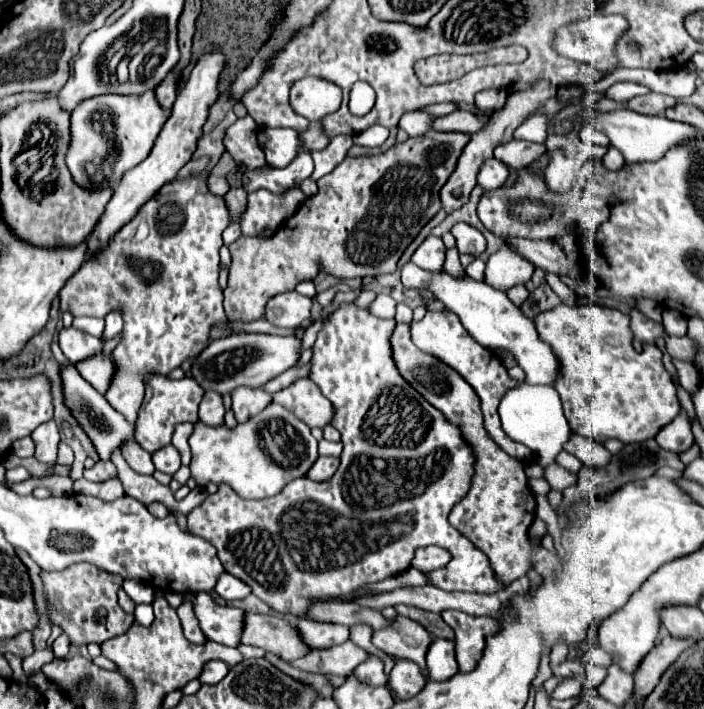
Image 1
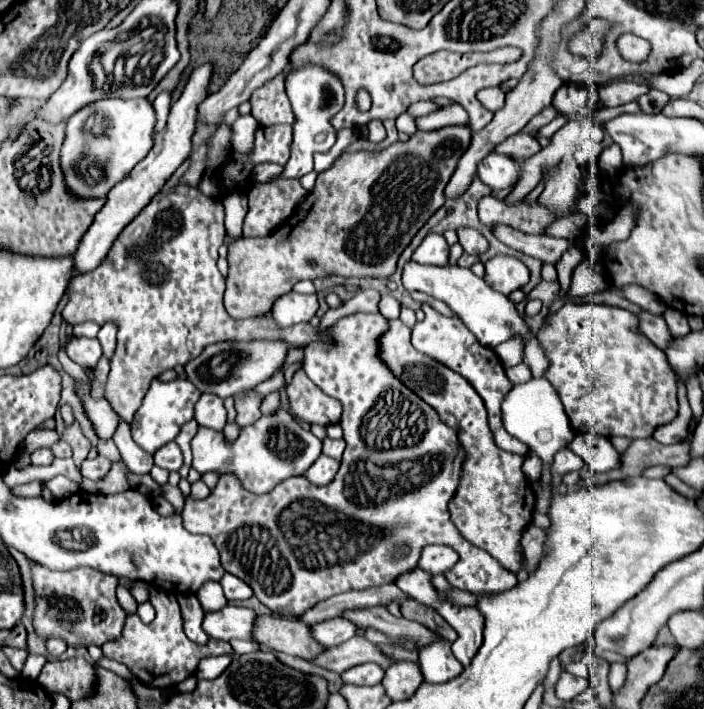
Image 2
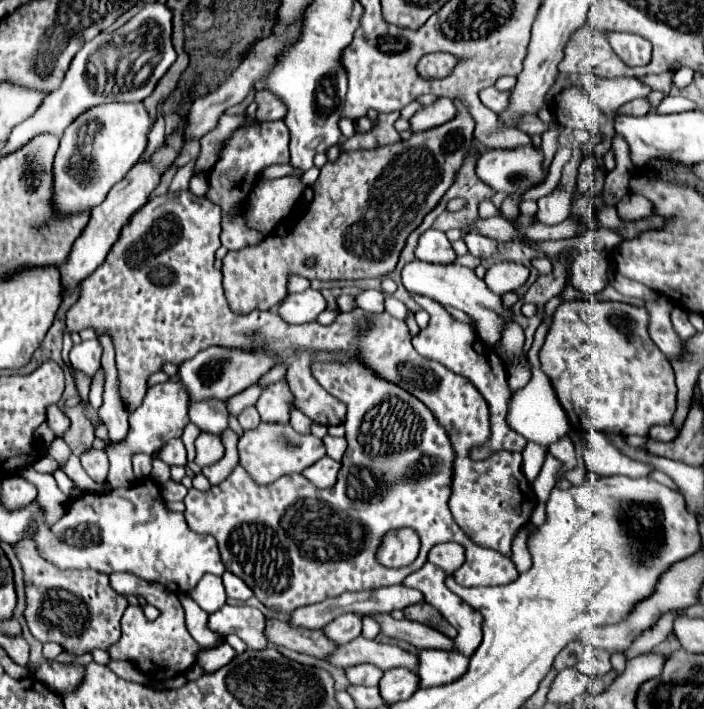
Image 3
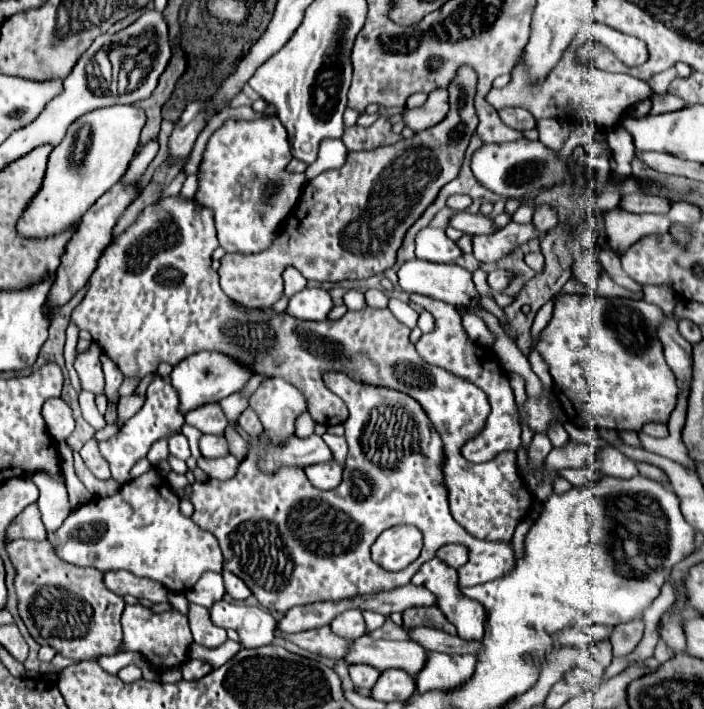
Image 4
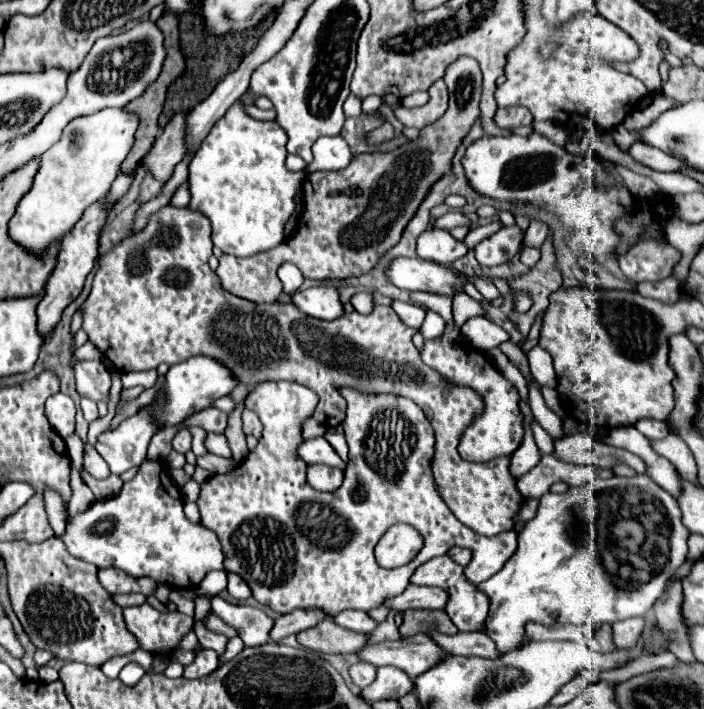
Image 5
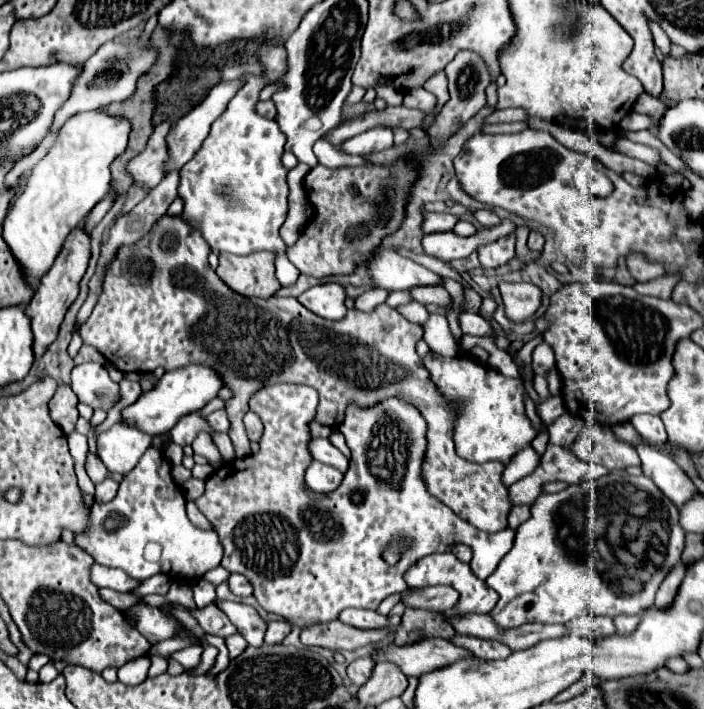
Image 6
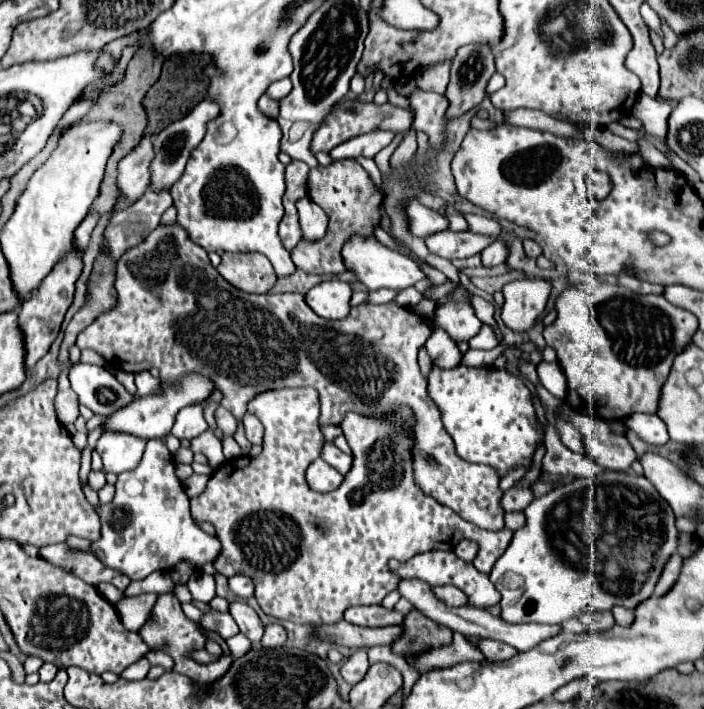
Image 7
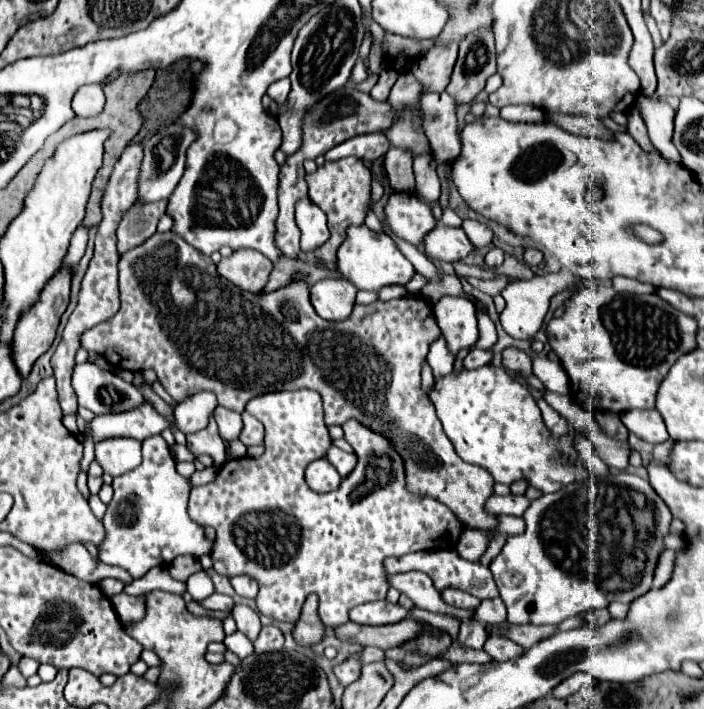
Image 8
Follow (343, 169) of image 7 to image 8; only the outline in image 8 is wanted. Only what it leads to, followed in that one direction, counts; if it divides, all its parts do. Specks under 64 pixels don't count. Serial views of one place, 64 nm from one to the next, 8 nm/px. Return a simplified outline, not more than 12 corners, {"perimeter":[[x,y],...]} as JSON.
{"perimeter":[[358,158],[308,174],[310,200],[328,216],[330,240],[314,254],[336,270],[346,228],[364,224],[370,170]]}

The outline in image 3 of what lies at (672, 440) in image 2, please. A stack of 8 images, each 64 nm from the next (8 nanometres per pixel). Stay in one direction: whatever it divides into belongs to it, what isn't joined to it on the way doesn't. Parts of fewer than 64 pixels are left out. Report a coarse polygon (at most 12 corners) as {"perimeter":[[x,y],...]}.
{"perimeter":[[654,426],[648,436],[670,442],[678,436],[672,426]]}

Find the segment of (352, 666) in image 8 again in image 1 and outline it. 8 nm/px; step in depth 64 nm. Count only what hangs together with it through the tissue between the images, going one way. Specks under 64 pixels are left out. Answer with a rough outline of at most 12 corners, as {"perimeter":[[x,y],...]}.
{"perimeter":[[370,656],[358,664],[350,676],[358,676],[364,684],[386,684],[384,662]]}

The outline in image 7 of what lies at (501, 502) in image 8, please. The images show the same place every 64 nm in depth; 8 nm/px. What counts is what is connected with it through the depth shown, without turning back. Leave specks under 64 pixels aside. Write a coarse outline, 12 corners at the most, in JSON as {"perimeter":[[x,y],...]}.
{"perimeter":[[510,488],[500,506],[522,512],[532,502],[530,488]]}

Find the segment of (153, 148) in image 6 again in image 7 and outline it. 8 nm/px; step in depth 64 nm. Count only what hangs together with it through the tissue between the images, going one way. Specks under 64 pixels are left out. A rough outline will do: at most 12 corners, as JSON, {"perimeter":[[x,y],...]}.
{"perimeter":[[152,136],[118,162],[118,202],[136,202],[148,188]]}

